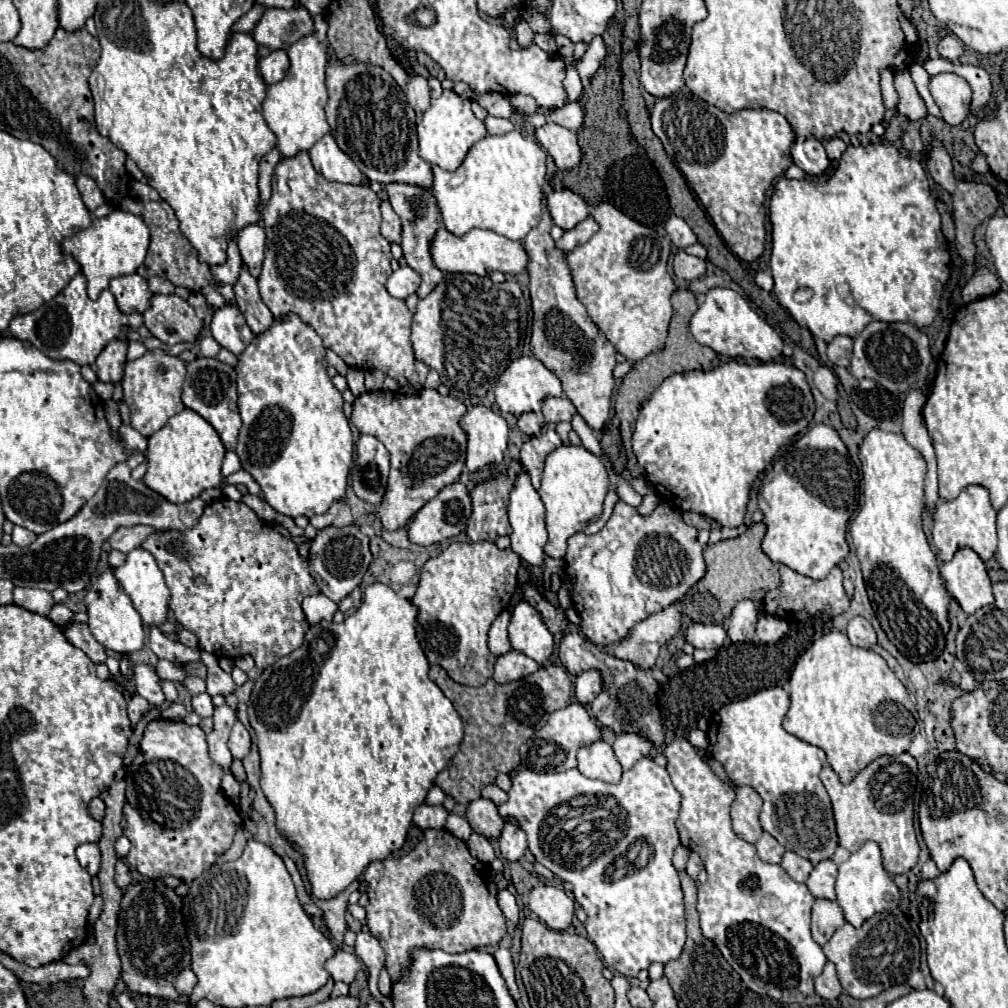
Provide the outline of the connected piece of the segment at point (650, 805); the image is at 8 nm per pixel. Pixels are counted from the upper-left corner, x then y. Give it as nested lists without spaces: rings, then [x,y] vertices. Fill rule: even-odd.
[[[648,756],[626,770],[618,784],[586,778],[576,768],[554,774],[522,770],[512,778],[508,800],[498,806],[502,818],[516,820],[528,834],[528,848],[536,862],[574,886],[574,898],[588,914],[588,920],[584,922],[588,938],[596,944],[604,964],[624,976],[638,976],[640,970],[654,962],[666,964],[676,960],[686,942],[682,888],[678,872],[672,866],[672,854],[680,844],[674,826],[678,810],[680,794],[674,788],[668,770]]]

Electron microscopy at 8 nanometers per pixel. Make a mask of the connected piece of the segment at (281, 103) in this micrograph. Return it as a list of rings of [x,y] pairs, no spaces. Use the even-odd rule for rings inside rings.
[[[314,16],[314,32],[288,46],[286,52],[290,58],[290,70],[282,82],[268,88],[268,96],[262,104],[264,120],[278,136],[276,146],[280,148],[282,156],[294,156],[298,150],[310,150],[316,140],[330,132],[324,114],[324,106],[328,102],[326,64],[330,58],[326,30],[328,24],[324,16]]]

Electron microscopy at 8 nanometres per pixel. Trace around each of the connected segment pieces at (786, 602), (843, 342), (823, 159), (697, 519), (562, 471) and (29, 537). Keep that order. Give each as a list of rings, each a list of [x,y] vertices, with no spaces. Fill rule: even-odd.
[[[780,566],[780,578],[782,578],[782,586],[778,590],[772,590],[768,592],[758,610],[764,612],[764,614],[772,614],[772,616],[778,616],[782,620],[802,620],[806,616],[814,616],[818,612],[830,612],[832,616],[840,614],[840,612],[846,612],[848,606],[850,606],[850,598],[842,586],[842,572],[840,568],[832,568],[832,572],[822,578],[822,580],[812,580],[808,576],[802,576],[794,570],[790,570],[788,566]],[[778,608],[784,610],[786,614],[778,614]]]
[[[836,336],[828,344],[828,360],[836,366],[850,366],[850,356],[852,356],[852,338],[848,336]]]
[[[806,140],[800,144],[800,148],[798,148],[798,144],[794,144],[792,158],[794,158],[796,166],[800,166],[806,174],[814,174],[814,176],[824,174],[830,166],[830,160],[828,160],[820,140]]]
[[[683,512],[682,517],[686,524],[692,524],[698,530],[712,530],[720,527],[715,521],[697,513]]]
[[[560,446],[548,456],[542,476],[542,488],[538,492],[546,506],[546,530],[550,538],[544,546],[544,552],[548,552],[548,556],[564,558],[566,540],[602,516],[602,506],[609,485],[604,464],[584,446]]]
[[[14,526],[12,542],[14,542],[16,546],[26,548],[26,546],[30,546],[34,540],[36,540],[36,534],[34,534],[34,532],[30,532],[30,530],[26,530],[26,528],[20,528],[20,526]]]

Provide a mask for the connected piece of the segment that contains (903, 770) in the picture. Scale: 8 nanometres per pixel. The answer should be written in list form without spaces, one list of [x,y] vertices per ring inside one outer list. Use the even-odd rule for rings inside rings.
[[[910,754],[882,756],[870,762],[856,774],[850,784],[842,784],[834,770],[824,764],[820,780],[828,790],[834,822],[838,832],[838,844],[850,852],[856,852],[864,842],[872,840],[882,850],[882,866],[888,874],[904,874],[918,862],[918,840],[914,832],[914,788],[916,788],[916,760]]]

